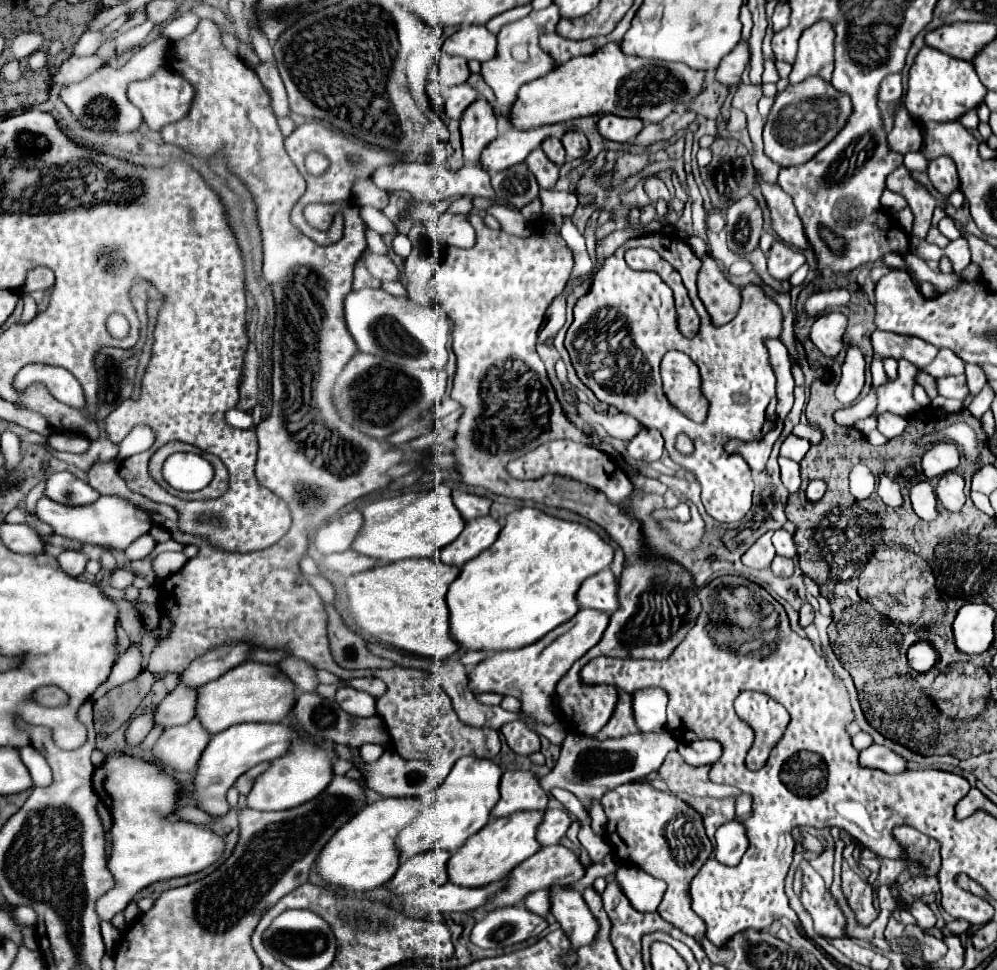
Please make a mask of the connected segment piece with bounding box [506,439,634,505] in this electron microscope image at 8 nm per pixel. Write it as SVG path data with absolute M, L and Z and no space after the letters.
M570 439L548 441L548 443L540 445L538 449L510 461L506 469L514 479L540 479L548 473L562 475L562 477L574 477L574 479L588 479L588 485L602 491L612 505L618 505L620 501L628 499L634 491L634 485L630 483L628 475L624 473L624 469L620 469L620 465L614 459L610 459L600 449L594 449L594 447L588 447L588 445L570 441Z

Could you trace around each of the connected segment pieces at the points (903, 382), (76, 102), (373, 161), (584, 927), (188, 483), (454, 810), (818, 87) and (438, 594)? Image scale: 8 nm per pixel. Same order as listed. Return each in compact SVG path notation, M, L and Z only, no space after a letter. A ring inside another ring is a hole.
M898 361L898 377L894 383L884 385L878 395L878 405L874 409L874 415L882 415L886 411L900 413L900 415L912 415L920 411L920 405L914 401L912 391L916 387L916 375L918 369L910 361Z
M154 41L148 43L146 47L140 47L126 65L122 65L122 67L104 65L104 67L96 69L92 75L88 75L84 81L64 87L60 91L60 99L66 103L66 107L72 111L72 115L88 129L132 133L132 131L140 129L140 125L144 123L144 117L128 101L126 87L130 81L148 79L152 73L154 73Z
M308 121L304 125L300 125L290 137L286 137L286 145L288 145L288 153L290 153L290 159L294 163L298 163L298 169L300 173L304 175L306 183L308 183L308 189L306 193L297 201L291 211L291 220L293 224L300 229L302 234L306 237L310 237L312 241L316 241L318 245L332 245L336 243L340 237L342 237L342 229L344 229L344 219L342 219L342 213L336 213L334 217L334 223L328 231L318 231L314 227L310 227L306 221L304 221L303 210L308 203L334 203L334 201L342 201L342 199L350 199L352 197L352 181L358 179L358 177L370 177L374 173L374 169L382 167L382 165L392 165L396 161L396 155L388 153L388 151L382 151L382 149L370 149L366 147L362 141L356 141L356 139L348 139L348 137L342 137L338 131L330 129L330 127L324 127L324 123L320 121ZM312 151L318 151L322 155L326 155L330 159L330 167L322 173L322 175L310 175L304 167L304 159L308 153Z
M576 889L552 891L552 915L562 925L574 947L594 945L600 933L598 919L590 913L584 897Z
M174 453L166 459L162 474L178 491L198 491L212 481L212 465L194 453Z
M480 757L458 759L450 775L446 777L444 785L438 789L436 801L428 807L422 807L416 813L414 821L398 833L396 847L400 853L400 861L406 861L412 855L426 853L432 849L444 849L450 855L456 853L470 835L478 833L488 823L490 811L500 799L498 793L500 775L502 775L500 767L490 759L480 759Z
M806 77L798 85L788 85L782 93L778 93L766 119L764 153L780 167L806 163L842 131L852 111L850 95L838 91L830 81Z
M438 557L376 565L346 579L348 611L360 629L396 649L446 659L458 651L458 645L450 637L446 607L448 585L458 573L458 567L446 565Z

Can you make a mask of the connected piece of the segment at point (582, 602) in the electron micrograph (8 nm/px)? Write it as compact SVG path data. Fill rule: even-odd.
M604 569L588 577L576 593L580 609L596 609L602 613L614 613L618 607L618 581L610 569Z

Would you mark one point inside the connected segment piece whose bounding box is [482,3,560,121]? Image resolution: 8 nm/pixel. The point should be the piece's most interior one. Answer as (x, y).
(519, 58)

